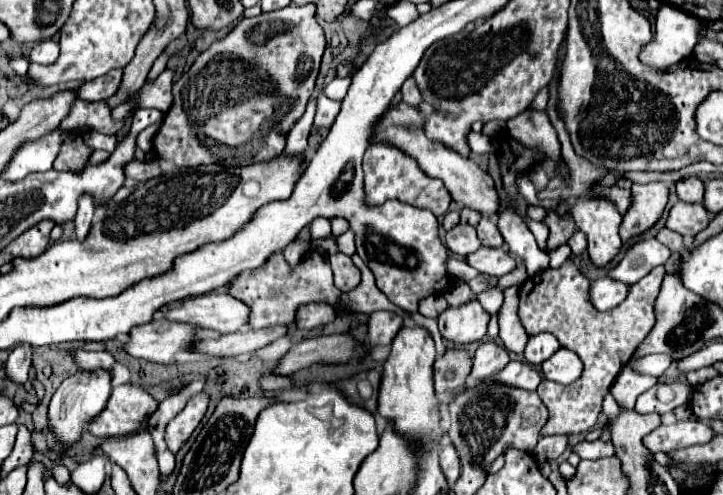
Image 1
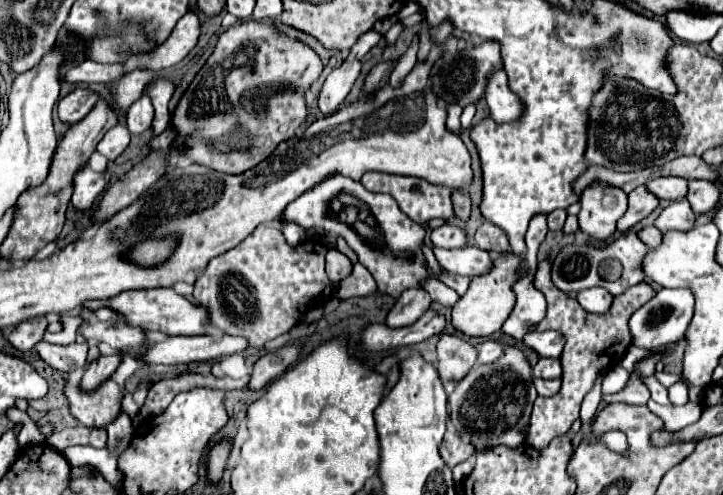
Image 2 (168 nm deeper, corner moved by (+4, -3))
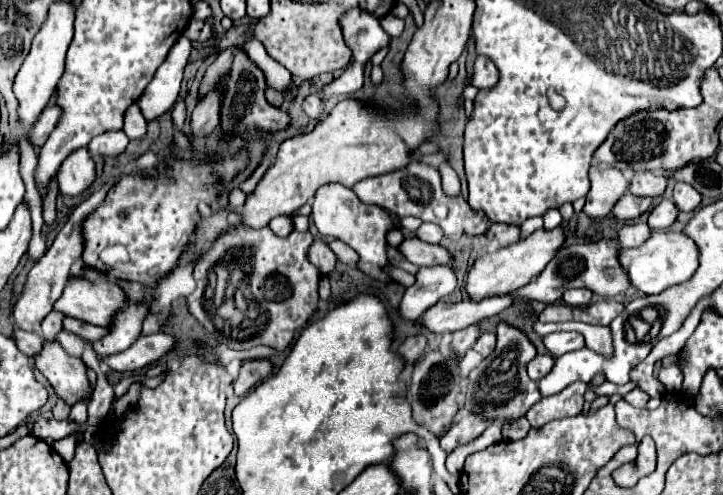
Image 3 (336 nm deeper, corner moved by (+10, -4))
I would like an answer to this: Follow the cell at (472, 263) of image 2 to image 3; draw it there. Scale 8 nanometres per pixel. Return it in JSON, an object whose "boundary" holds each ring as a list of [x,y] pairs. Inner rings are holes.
{"boundary":[[[407,238],[399,250],[405,254],[409,262],[415,266],[439,266],[439,264],[451,264],[453,256],[447,248],[439,244],[427,244],[417,238]]]}

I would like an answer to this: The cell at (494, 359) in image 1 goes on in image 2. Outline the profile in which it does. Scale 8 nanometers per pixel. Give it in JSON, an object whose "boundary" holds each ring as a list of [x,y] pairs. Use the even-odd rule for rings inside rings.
{"boundary":[[[487,339],[487,341],[479,347],[479,357],[477,357],[477,361],[479,361],[479,363],[493,363],[495,359],[501,357],[501,353],[503,353],[503,345],[499,345],[497,341]]]}

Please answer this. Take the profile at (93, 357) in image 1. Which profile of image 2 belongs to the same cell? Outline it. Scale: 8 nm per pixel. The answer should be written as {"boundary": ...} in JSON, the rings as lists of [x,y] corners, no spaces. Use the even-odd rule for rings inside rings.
{"boundary":[[[39,341],[35,345],[39,357],[61,373],[71,373],[83,367],[87,361],[87,343],[71,343],[71,345],[53,345],[47,341]]]}

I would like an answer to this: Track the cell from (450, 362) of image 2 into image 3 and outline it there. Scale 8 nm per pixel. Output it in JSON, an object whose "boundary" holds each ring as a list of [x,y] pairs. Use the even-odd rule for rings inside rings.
{"boundary":[[[469,326],[469,328],[463,328],[463,330],[457,330],[453,332],[453,340],[451,340],[451,350],[461,358],[465,356],[465,352],[475,344],[475,340],[479,338],[479,328],[477,326]]]}

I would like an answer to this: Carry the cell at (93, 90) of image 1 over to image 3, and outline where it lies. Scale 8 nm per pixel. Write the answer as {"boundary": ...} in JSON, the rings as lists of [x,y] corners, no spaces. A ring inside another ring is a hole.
{"boundary":[[[49,106],[45,108],[43,116],[39,116],[37,124],[33,126],[33,132],[31,132],[31,142],[33,146],[43,146],[45,140],[49,138],[49,134],[53,132],[53,128],[57,126],[59,118],[61,118],[61,108],[59,106]]]}

